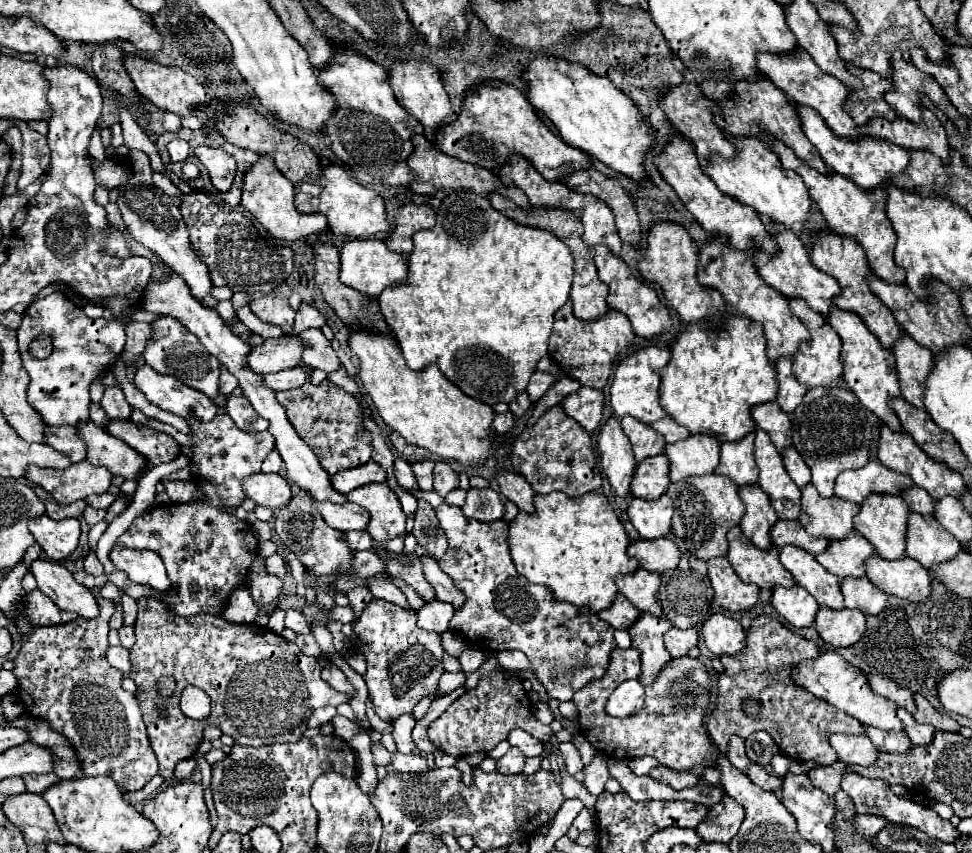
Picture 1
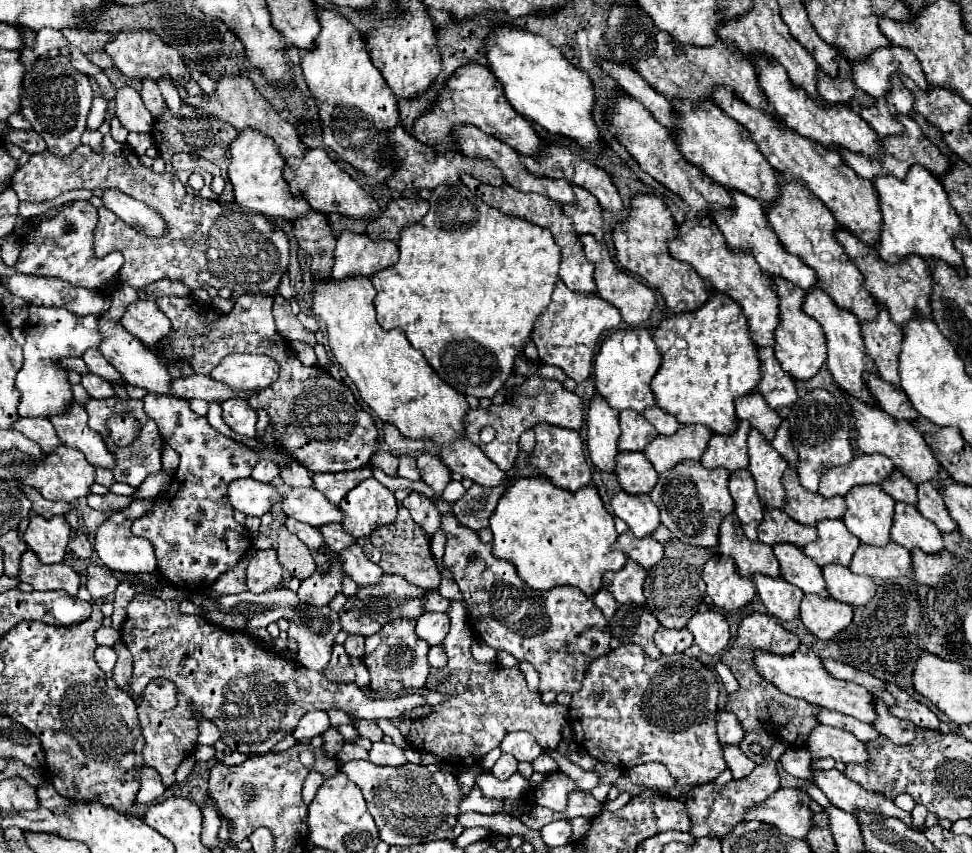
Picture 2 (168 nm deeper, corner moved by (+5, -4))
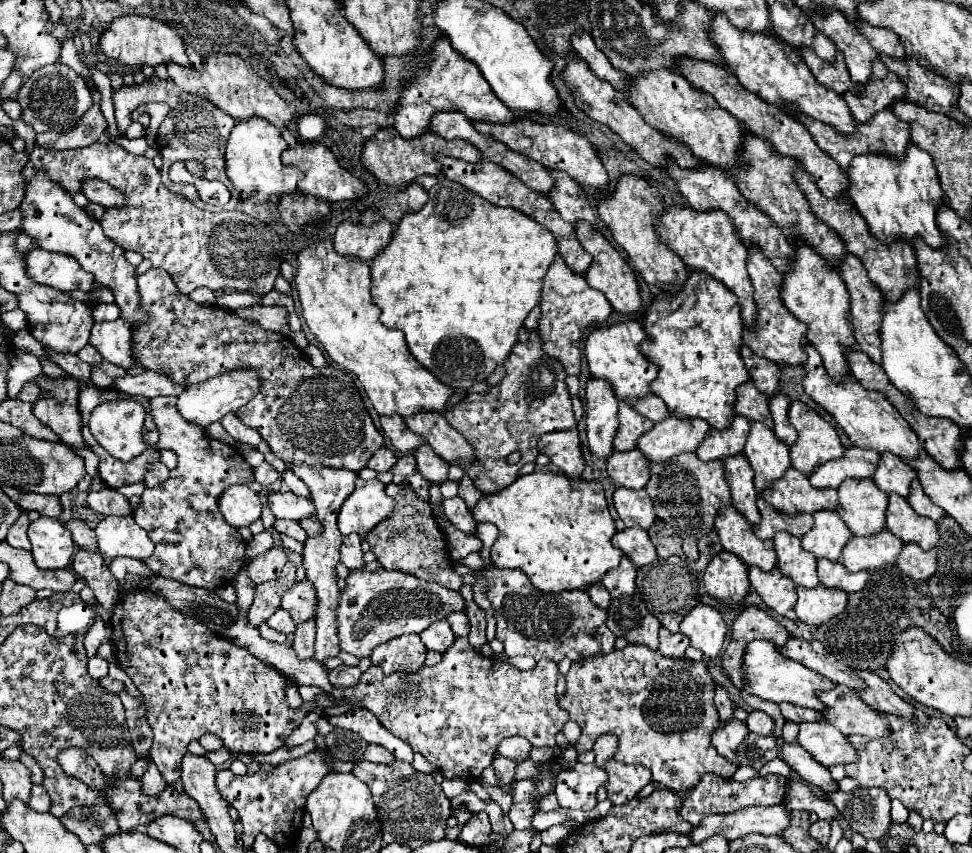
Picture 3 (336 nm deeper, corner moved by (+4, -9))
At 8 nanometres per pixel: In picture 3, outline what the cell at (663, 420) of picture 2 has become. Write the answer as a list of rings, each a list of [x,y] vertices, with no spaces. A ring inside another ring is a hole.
[[[647,394],[647,398],[643,398],[643,402],[635,402],[635,406],[633,406],[641,416],[645,416],[645,418],[649,418],[649,420],[653,420],[653,422],[661,422],[661,420],[665,420],[667,418],[667,414],[669,414],[669,410],[667,410],[667,406],[659,400],[659,396],[655,396],[655,394]]]

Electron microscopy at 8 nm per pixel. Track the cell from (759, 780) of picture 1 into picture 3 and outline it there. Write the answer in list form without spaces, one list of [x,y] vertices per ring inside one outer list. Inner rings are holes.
[[[731,718],[723,724],[719,724],[719,728],[713,734],[713,746],[717,748],[717,752],[721,756],[725,756],[727,760],[731,760],[733,764],[737,764],[737,756],[735,750],[739,746],[739,742],[749,734],[749,728],[745,722],[739,722],[737,718]]]

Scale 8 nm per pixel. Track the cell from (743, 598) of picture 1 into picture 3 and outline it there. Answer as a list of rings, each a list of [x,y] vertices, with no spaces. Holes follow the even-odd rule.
[[[719,552],[711,558],[709,566],[703,572],[705,590],[711,598],[737,604],[749,592],[749,578],[747,578],[747,564],[739,560],[731,552]]]

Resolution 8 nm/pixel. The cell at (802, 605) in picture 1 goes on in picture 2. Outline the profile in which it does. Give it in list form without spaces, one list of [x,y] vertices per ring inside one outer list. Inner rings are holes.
[[[754,575],[754,585],[760,595],[760,601],[768,609],[770,615],[774,615],[780,621],[794,621],[798,619],[800,601],[804,597],[802,589],[786,583],[782,577],[772,579],[766,575]]]

